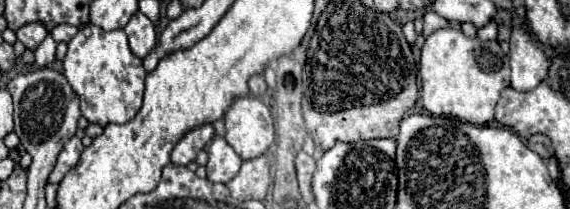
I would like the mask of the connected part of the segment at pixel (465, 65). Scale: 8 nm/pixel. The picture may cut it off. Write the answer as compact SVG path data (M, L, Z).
M437 29L425 39L421 49L421 103L431 115L455 117L471 125L489 125L495 119L495 105L505 87L509 87L509 59L503 55L497 41L479 41L477 37L465 37L459 29Z

